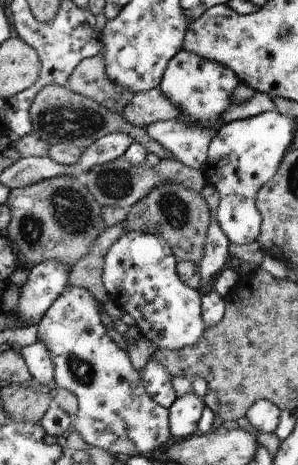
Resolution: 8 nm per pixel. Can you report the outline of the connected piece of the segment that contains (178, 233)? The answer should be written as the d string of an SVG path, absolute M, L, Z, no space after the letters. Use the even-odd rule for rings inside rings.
M167 182L156 187L148 196L140 199L126 215L126 231L156 234L164 238L180 261L199 265L204 259L206 241L209 233L210 209L207 209L203 195L188 190L179 184Z

